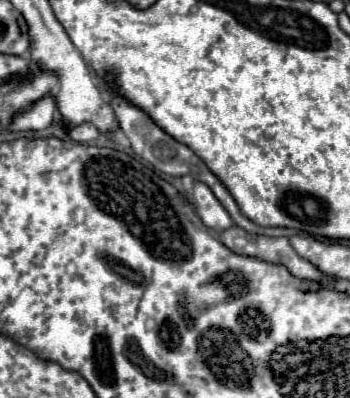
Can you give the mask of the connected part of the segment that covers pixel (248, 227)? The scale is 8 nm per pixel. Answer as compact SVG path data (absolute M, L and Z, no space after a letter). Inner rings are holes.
M114 90L114 92L110 94L108 106L114 110L122 132L126 134L126 138L128 138L130 144L132 144L132 150L134 150L140 158L144 158L144 160L150 162L156 170L160 170L160 172L164 172L164 174L168 174L168 176L192 176L194 180L208 184L208 186L212 188L214 196L220 200L220 204L222 204L222 206L228 210L228 214L232 216L234 224L238 224L238 226L244 228L246 232L262 234L262 236L294 236L294 234L300 234L300 232L296 232L296 230L292 230L292 228L264 228L264 226L258 226L258 224L254 224L252 220L248 220L248 218L240 212L238 204L234 202L234 198L232 198L232 194L226 190L226 186L208 170L208 166L204 164L204 160L198 158L186 144L182 144L182 142L174 140L172 136L168 136L142 108L132 106L126 98L122 98L118 90Z

